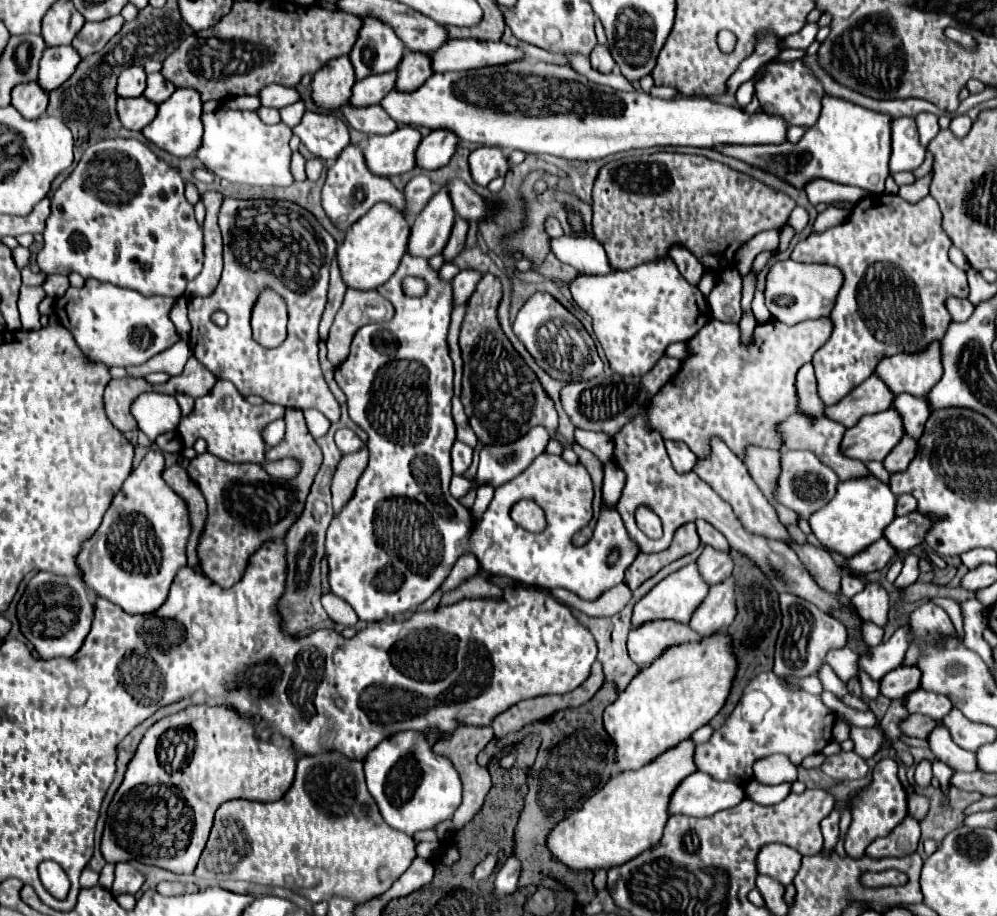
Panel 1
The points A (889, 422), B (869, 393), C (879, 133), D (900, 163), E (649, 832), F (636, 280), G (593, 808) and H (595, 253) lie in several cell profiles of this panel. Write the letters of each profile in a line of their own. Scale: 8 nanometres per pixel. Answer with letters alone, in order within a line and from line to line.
A
B
C
D
E G
F
H

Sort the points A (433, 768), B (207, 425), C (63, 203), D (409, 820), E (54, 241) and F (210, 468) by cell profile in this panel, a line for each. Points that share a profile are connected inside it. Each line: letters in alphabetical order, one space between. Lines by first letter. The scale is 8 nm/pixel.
A D
B
C E
F

